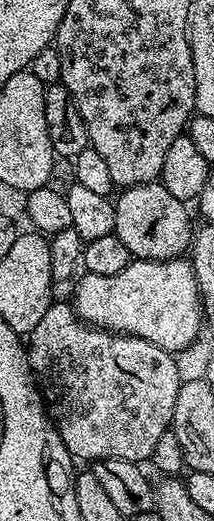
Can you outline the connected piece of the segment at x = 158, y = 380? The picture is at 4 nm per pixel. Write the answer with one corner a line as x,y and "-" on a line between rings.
55,300
48,307
48,311
44,311
40,323
36,323
34,330
29,333
28,352
30,354
30,369
34,372
38,388
42,390
42,399
46,403
46,411
50,415
50,420
54,422
64,447
71,457
79,462
93,463
104,459
128,459
129,461
146,463
149,462
152,451
156,451
156,442
160,440
160,435
171,432
174,412
176,411
176,395
180,395
184,374
178,370
178,365
174,362
177,361
175,354
156,347
156,343
148,343
139,337
129,337
126,333
111,333
108,329
98,329
95,325
88,325
81,321
78,314
74,312
74,306
69,300

